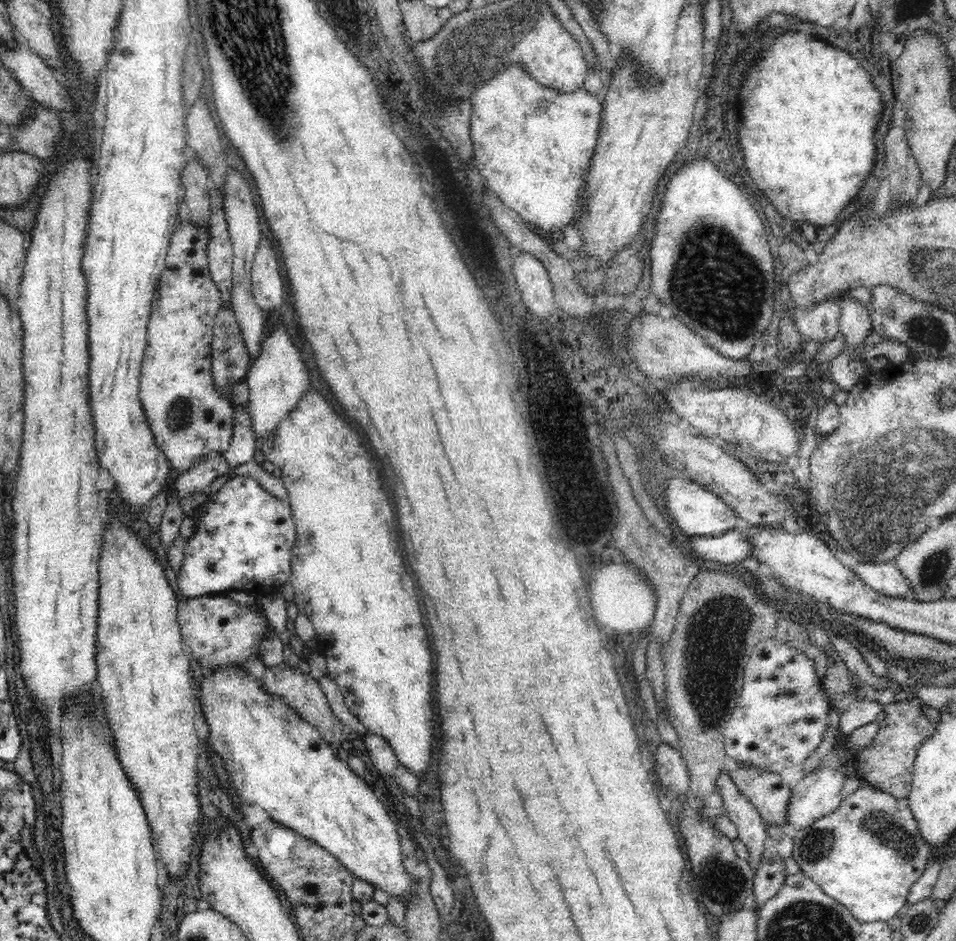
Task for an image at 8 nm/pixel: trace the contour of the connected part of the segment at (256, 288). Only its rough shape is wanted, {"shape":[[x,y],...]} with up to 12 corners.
{"shape":[[259,240],[252,296],[267,313],[281,303],[284,278],[274,244]]}

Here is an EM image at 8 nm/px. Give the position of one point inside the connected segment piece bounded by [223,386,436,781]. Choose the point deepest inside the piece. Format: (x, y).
(349, 579)

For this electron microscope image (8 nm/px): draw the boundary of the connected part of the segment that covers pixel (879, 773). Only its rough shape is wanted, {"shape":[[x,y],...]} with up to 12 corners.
{"shape":[[918,697],[885,705],[856,772],[909,798],[916,752],[936,732]]}

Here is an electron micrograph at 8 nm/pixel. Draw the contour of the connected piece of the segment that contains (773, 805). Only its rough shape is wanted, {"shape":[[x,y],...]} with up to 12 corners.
{"shape":[[737,766],[728,773],[766,823],[787,824],[791,781]]}

